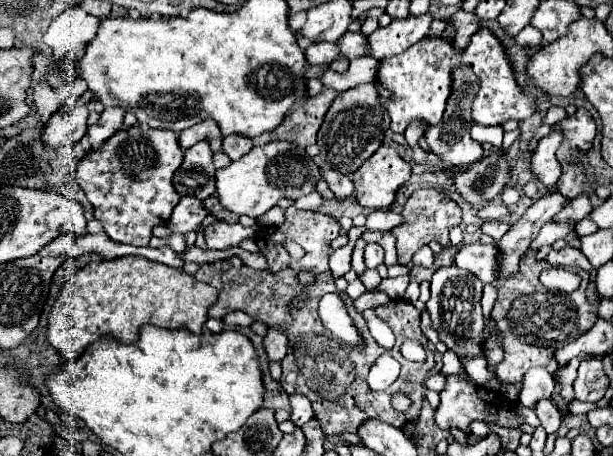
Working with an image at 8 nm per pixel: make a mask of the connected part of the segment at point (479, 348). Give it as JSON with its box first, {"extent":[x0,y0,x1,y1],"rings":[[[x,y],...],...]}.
{"extent":[426,265,484,359],"rings":[[[456,265],[450,267],[438,267],[432,275],[432,297],[426,303],[426,309],[432,319],[432,327],[436,329],[440,341],[446,343],[450,351],[458,355],[458,359],[474,359],[478,355],[484,355],[484,315],[482,315],[482,287],[484,283],[474,279],[470,271],[462,271]]]}

